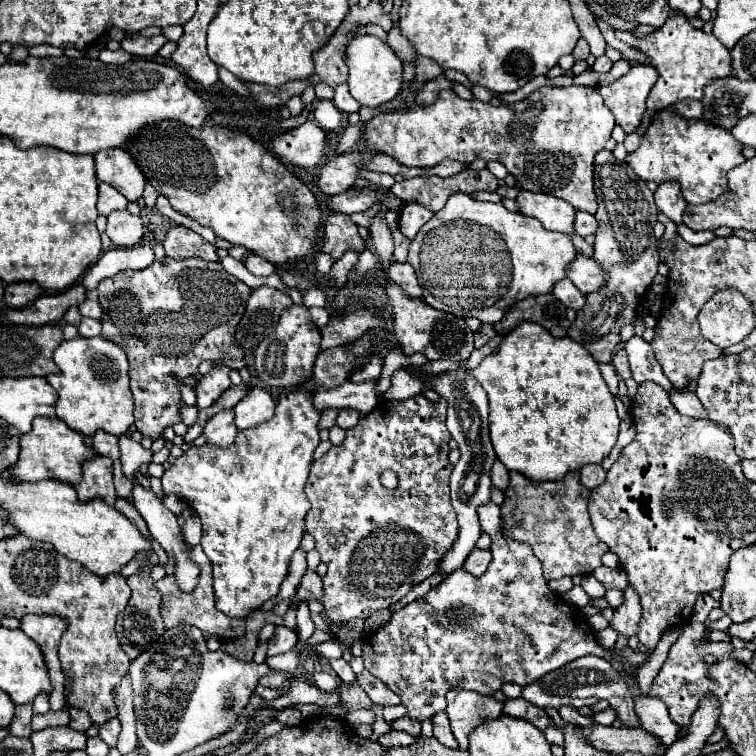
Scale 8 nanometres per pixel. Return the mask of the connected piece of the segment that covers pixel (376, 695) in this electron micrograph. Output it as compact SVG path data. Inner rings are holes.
M363 670L359 676L356 676L356 680L361 684L361 688L367 692L367 696L371 698L373 704L393 706L393 704L399 704L399 702L401 702L401 700L397 698L397 694L393 694L381 680L377 680L377 678L367 670Z

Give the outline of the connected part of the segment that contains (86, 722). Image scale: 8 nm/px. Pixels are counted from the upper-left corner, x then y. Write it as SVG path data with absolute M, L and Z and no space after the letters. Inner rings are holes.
M71 708L71 722L69 722L69 726L73 728L73 730L77 730L77 732L85 732L89 726L91 726L91 720L89 720L89 716L83 712L83 710L77 710L77 708Z

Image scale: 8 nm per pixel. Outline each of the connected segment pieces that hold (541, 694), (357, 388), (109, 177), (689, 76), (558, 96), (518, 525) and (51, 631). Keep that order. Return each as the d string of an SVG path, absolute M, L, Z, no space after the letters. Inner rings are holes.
M581 656L569 664L565 664L561 670L553 670L553 674L545 674L545 678L541 678L541 682L533 682L529 686L523 688L521 694L525 700L529 700L531 704L545 708L545 706L593 706L599 700L609 700L609 704L615 708L619 720L629 726L629 728L639 728L641 722L637 718L637 714L633 714L633 700L629 698L629 690L623 682L623 678L611 668L611 664L605 658L599 656Z
M365 380L361 384L345 382L337 390L321 390L313 400L319 410L355 408L369 414L373 410L373 402L377 402L377 380Z
M123 148L101 150L95 154L97 178L117 188L129 202L137 202L143 194L145 176L129 152Z
M683 12L669 16L661 30L655 30L641 40L637 40L627 30L615 30L615 36L629 46L641 48L651 58L651 64L659 72L659 80L651 88L651 94L647 98L647 110L651 112L663 110L673 102L687 98L701 100L705 84L709 84L715 78L727 78L733 74L733 60L729 48L721 46L721 42L713 34L707 34L701 28L693 28Z
M545 86L545 88L539 88L535 90L529 98L521 100L521 102L515 102L515 104L505 104L505 106L493 106L493 104L483 104L479 100L463 100L459 98L453 90L443 90L437 98L435 104L431 106L417 106L413 104L409 112L403 112L405 106L401 106L397 112L393 114L381 114L377 118L373 118L371 122L365 124L365 140L367 140L367 146L375 146L377 152L383 152L383 154L389 154L391 158L395 158L397 162L405 164L405 166L421 166L421 168L431 168L439 162L443 162L445 158L451 158L451 160L459 160L459 162L473 162L477 158L483 158L483 160L497 160L501 164L505 164L505 168L515 176L517 184L525 190L531 190L531 192L543 192L543 194L555 194L555 196L561 196L563 200L567 200L569 204L573 204L577 210L585 210L589 214L595 214L597 210L597 198L595 198L595 192L593 192L593 158L595 154L605 148L605 142L611 138L611 130L615 126L615 118L611 114L611 110L605 106L601 94L593 88L593 86L567 86L567 88L551 88L551 86Z
M511 472L505 502L501 506L503 530L509 538L527 542L543 564L543 576L557 580L563 576L587 576L601 566L601 556L609 550L593 532L587 514L589 490L579 484L577 472L569 472L563 480L533 482L531 478Z
M27 614L21 620L21 630L33 638L45 656L45 662L49 666L49 674L53 678L53 694L49 696L51 710L61 710L65 706L65 674L61 672L59 658L57 658L57 646L61 634L67 630L67 620L57 614Z

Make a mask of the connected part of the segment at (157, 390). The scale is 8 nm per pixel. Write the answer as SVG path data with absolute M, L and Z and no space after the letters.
M163 258L163 260L155 260L151 266L147 266L145 270L125 270L125 272L119 272L115 274L113 278L105 278L99 282L97 286L97 292L99 292L99 304L103 308L103 318L101 318L101 338L109 340L109 342L115 342L117 346L123 348L123 352L127 354L129 358L129 376L131 376L131 392L133 392L133 398L135 398L135 426L137 430L143 434L143 436L149 436L149 438L157 438L163 434L163 430L167 426L175 426L181 422L181 380L183 378L189 378L193 374L197 374L199 370L199 364L205 362L205 360L211 360L211 362L221 362L225 358L241 358L241 350L237 350L237 346L233 346L233 334L235 334L235 328L245 312L245 302L249 298L249 294L253 292L247 284L243 284L241 280L237 280L235 276L227 274L221 266L221 262L205 262L201 258L187 258L187 260L173 260L173 258Z

